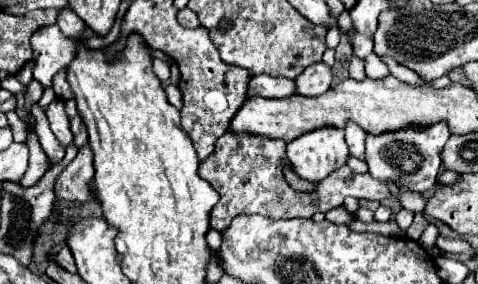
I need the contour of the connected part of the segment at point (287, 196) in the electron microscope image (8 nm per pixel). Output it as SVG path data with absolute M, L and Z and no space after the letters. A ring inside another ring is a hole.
M226 133L216 141L214 153L200 163L198 175L206 179L218 193L220 201L214 205L210 213L210 227L216 231L224 231L230 221L240 215L264 215L270 219L294 219L304 217L310 219L314 213L330 211L334 207L342 207L346 197L382 201L390 197L390 189L382 185L378 179L366 175L356 175L348 169L348 165L336 169L326 177L326 181L318 181L316 189L310 193L296 191L288 185L282 169L290 167L286 161L286 143L280 139L260 137L260 135L244 135L244 133Z

